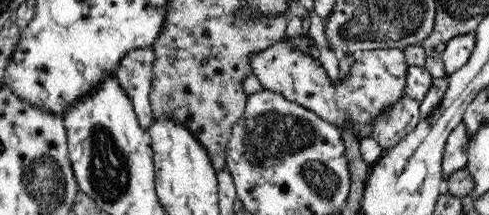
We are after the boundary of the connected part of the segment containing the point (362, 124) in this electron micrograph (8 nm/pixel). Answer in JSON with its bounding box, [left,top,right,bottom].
[250,39,409,139]

